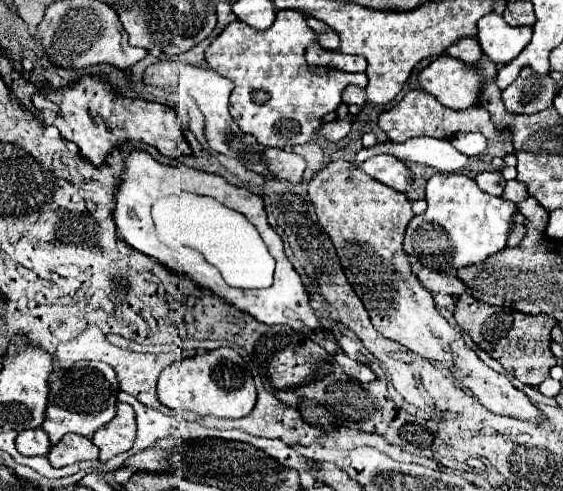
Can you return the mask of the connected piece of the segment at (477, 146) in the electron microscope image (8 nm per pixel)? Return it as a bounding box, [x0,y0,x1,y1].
[449,134,485,152]

